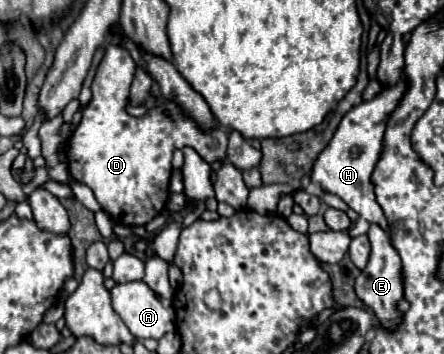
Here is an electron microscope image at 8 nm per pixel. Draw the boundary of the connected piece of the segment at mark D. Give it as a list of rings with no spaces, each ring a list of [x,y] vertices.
[[[158,99],[158,107],[144,117],[130,117],[124,109],[84,109],[82,121],[66,147],[68,169],[74,181],[88,185],[102,211],[126,227],[148,225],[168,203],[172,153],[176,147],[194,147],[206,161],[226,159],[228,135],[224,129],[204,133],[178,105]]]

